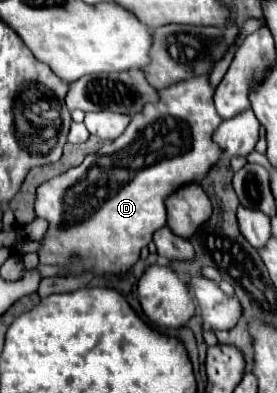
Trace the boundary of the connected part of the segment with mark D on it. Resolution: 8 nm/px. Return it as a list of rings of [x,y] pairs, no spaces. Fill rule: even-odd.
[[[209,72],[173,82],[159,90],[157,102],[145,104],[143,110],[133,116],[127,130],[115,142],[103,146],[97,154],[89,154],[79,166],[69,168],[65,174],[43,182],[37,188],[35,214],[47,220],[49,228],[41,240],[39,262],[65,266],[71,270],[71,276],[81,276],[85,272],[127,272],[139,260],[141,248],[145,248],[153,240],[153,234],[167,224],[165,200],[169,194],[207,176],[223,156],[223,150],[211,138],[223,122],[213,106],[213,92],[215,88],[209,82]]]

